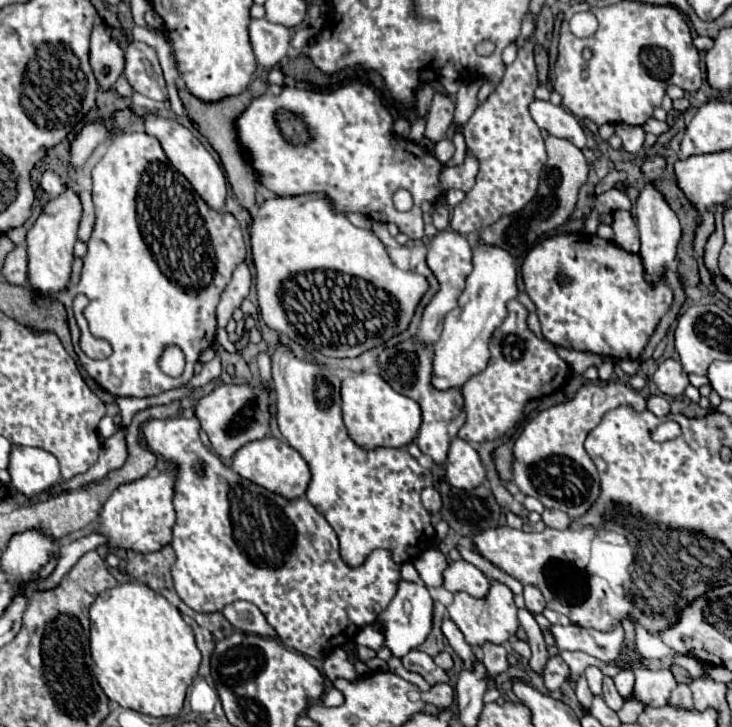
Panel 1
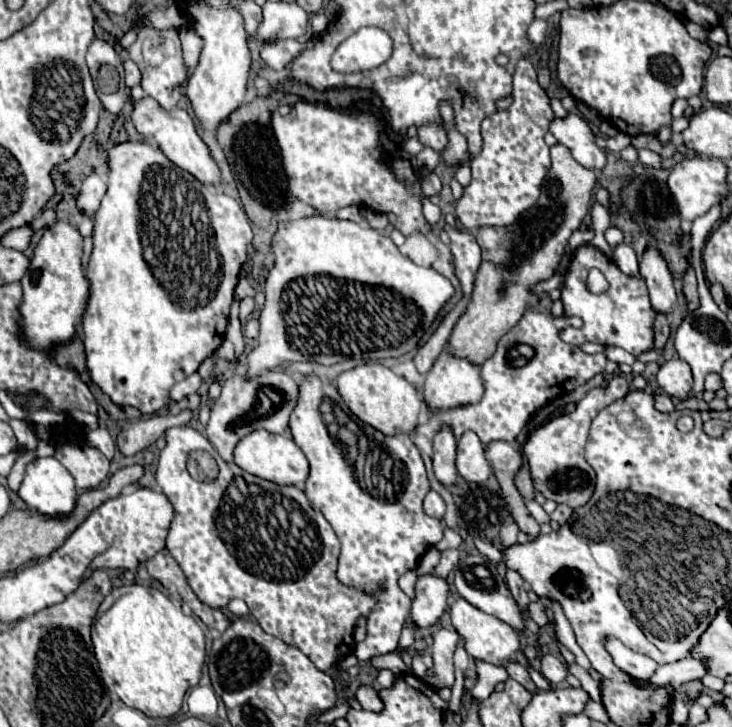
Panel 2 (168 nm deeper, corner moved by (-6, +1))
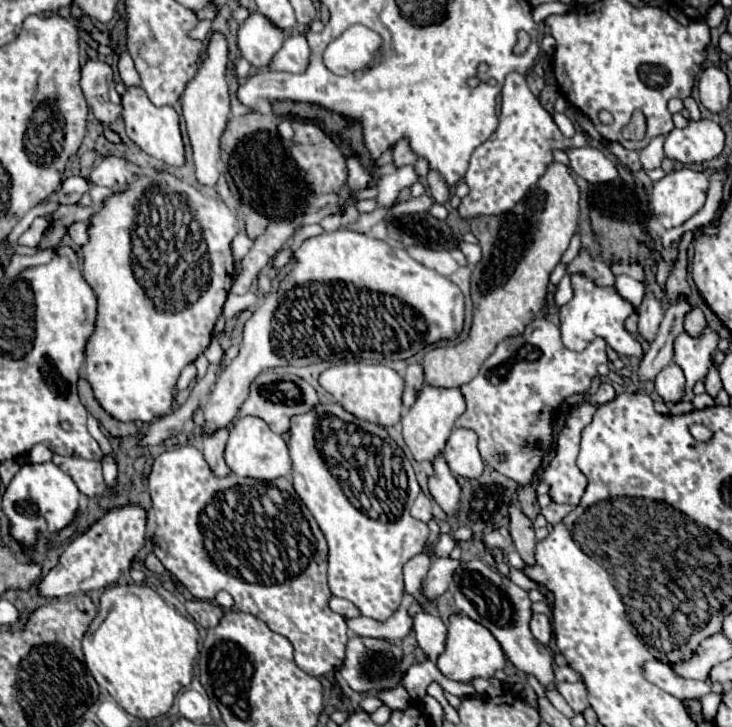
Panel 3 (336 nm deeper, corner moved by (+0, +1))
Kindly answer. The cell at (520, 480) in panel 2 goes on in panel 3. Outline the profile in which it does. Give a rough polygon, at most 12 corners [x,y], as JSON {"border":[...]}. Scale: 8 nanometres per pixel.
{"border":[[533,485],[519,489],[519,505],[533,521],[541,507]]}

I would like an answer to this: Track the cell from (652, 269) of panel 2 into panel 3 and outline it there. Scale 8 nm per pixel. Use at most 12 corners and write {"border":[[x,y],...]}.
{"border":[[653,295],[639,307],[639,335],[647,343],[655,339],[663,307]]}

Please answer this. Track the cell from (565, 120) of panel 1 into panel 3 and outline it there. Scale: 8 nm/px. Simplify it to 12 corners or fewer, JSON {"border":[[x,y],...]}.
{"border":[[599,149],[567,151],[573,173],[589,183],[619,179],[615,163]]}

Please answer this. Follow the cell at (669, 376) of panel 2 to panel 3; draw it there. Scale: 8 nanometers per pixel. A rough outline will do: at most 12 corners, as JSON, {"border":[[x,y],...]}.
{"border":[[671,363],[655,379],[655,391],[671,405],[685,395],[685,377]]}

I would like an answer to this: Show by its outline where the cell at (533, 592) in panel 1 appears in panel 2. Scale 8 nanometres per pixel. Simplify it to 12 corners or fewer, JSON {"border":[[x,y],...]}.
{"border":[[541,601],[529,603],[529,613],[539,627],[547,623]]}

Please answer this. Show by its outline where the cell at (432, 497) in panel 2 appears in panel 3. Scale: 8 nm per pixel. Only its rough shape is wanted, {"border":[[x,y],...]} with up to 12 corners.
{"border":[[417,495],[411,515],[419,521],[429,521],[431,501],[423,495]]}

